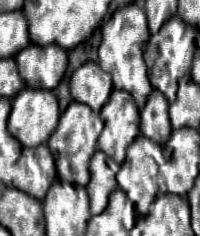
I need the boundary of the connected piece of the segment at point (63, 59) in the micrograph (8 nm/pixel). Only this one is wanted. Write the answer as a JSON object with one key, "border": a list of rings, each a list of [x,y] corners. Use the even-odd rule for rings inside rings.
{"border":[[[29,45],[17,53],[17,67],[29,87],[55,89],[67,69],[67,53],[57,45]]]}

